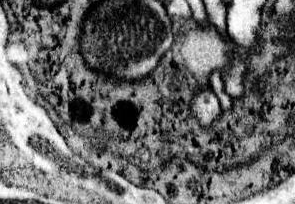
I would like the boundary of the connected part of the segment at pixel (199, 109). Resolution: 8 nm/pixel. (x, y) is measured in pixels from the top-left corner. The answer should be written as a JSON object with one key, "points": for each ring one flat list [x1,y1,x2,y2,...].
{"points":[[203,88,203,90,195,96,195,100,193,100,193,104,191,104,191,110,193,110,193,114,199,118,201,126,209,126,209,124,221,114,219,100,217,100,217,96,213,94,211,88]]}

